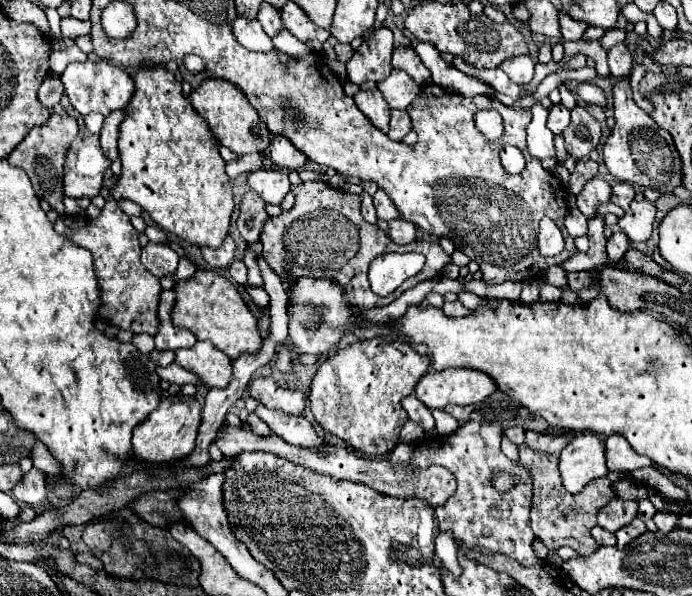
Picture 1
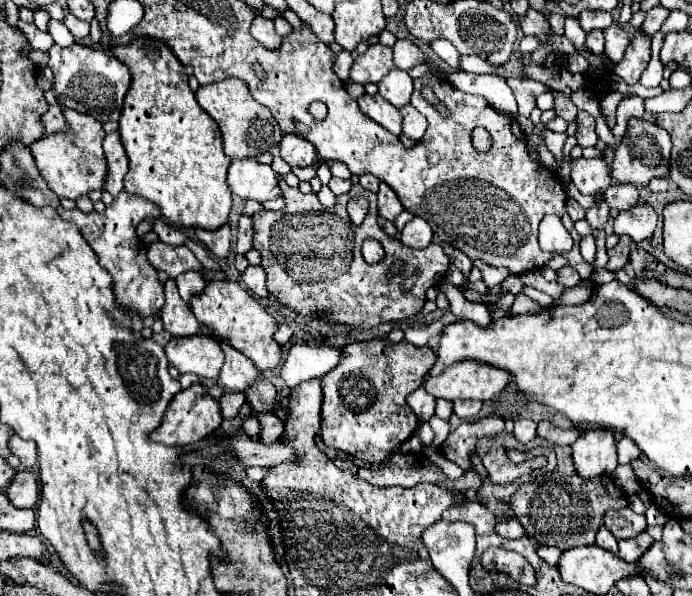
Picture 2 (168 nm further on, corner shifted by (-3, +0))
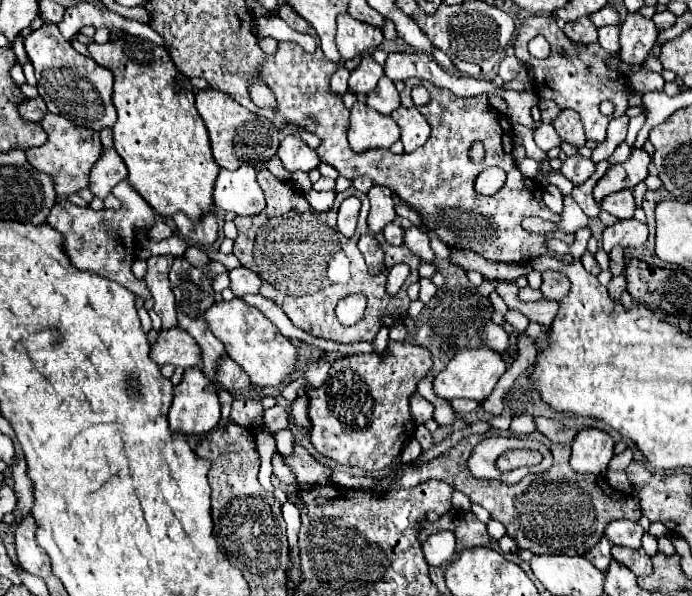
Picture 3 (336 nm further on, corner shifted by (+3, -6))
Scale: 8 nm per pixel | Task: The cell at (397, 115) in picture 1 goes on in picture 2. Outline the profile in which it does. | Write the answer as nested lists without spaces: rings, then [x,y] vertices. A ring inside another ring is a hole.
[[[410,104],[400,108],[400,116],[404,120],[402,122],[402,134],[406,134],[412,140],[420,140],[424,136],[424,132],[426,132],[426,126],[428,126],[426,118]]]

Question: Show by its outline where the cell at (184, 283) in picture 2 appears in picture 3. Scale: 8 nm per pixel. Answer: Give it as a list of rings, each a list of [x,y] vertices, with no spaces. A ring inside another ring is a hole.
[[[184,256],[180,258],[174,258],[172,266],[170,266],[170,288],[176,296],[176,314],[178,314],[178,326],[182,330],[186,330],[194,340],[196,344],[200,346],[200,352],[202,352],[202,370],[208,378],[214,378],[214,360],[218,360],[218,356],[224,356],[224,348],[222,344],[218,342],[218,338],[210,332],[206,320],[204,320],[204,312],[211,307],[215,302],[214,290],[212,290],[212,278],[216,274],[226,272],[224,265],[217,261],[211,261],[210,264],[206,264],[204,268],[198,268],[194,266],[192,262],[188,262]]]

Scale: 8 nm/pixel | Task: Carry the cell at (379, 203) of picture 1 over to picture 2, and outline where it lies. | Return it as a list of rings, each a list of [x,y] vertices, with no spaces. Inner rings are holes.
[[[380,184],[380,190],[378,190],[378,214],[384,216],[386,220],[394,220],[402,210],[404,208],[402,208],[396,192],[392,188],[388,188],[386,184]]]

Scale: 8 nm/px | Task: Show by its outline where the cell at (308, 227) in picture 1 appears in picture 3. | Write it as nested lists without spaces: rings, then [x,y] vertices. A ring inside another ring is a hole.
[[[268,168],[258,170],[256,180],[260,188],[264,190],[266,196],[266,210],[258,216],[242,218],[236,216],[234,224],[238,228],[238,238],[234,240],[234,250],[232,254],[240,260],[240,264],[252,272],[256,272],[262,278],[260,294],[272,302],[276,302],[284,314],[302,328],[304,332],[320,338],[328,338],[334,342],[350,344],[350,342],[372,342],[378,334],[380,318],[382,316],[406,316],[410,300],[406,292],[396,292],[394,296],[388,296],[386,292],[386,274],[396,262],[404,262],[412,268],[412,282],[418,282],[418,256],[414,256],[406,246],[392,246],[386,242],[382,234],[372,236],[380,242],[384,254],[386,254],[386,270],[372,276],[366,268],[364,256],[358,250],[356,242],[362,234],[370,234],[370,228],[366,224],[366,216],[370,210],[368,196],[358,192],[356,188],[348,188],[340,194],[336,194],[336,202],[328,212],[314,212],[308,200],[304,198],[302,192],[294,192],[294,186],[288,182],[282,182],[274,178]],[[348,196],[358,196],[362,200],[362,212],[358,220],[356,234],[352,238],[346,238],[340,234],[336,228],[336,212],[338,204],[348,198]],[[352,292],[362,292],[368,296],[368,308],[362,316],[362,320],[350,328],[342,326],[334,314],[334,308],[340,298]]]

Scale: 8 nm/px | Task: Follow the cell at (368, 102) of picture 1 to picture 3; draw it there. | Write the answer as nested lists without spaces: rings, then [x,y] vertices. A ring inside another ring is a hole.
[[[362,102],[354,104],[348,130],[348,142],[354,152],[390,148],[396,140],[400,140],[400,128],[390,116],[382,116]]]

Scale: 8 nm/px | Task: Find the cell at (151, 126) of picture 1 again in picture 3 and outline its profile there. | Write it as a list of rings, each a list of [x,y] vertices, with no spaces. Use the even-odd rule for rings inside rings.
[[[126,34],[126,38],[120,38],[116,42],[92,42],[86,44],[86,48],[90,52],[90,58],[94,58],[100,66],[112,70],[114,74],[112,100],[118,110],[118,120],[112,126],[114,148],[128,168],[128,182],[160,216],[166,218],[182,210],[194,222],[200,220],[204,212],[212,210],[212,190],[220,168],[218,164],[214,164],[208,132],[194,106],[194,92],[190,80],[182,72],[178,72],[164,46],[142,40],[138,36]]]

